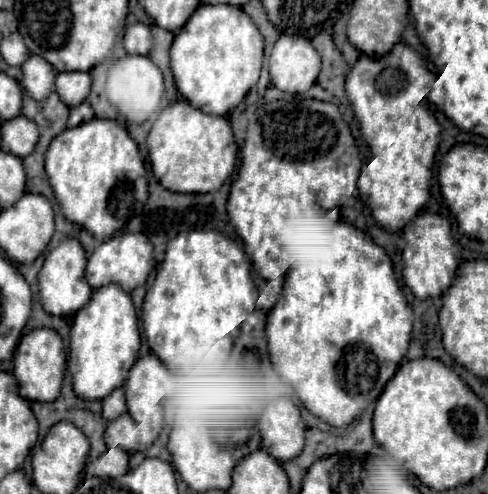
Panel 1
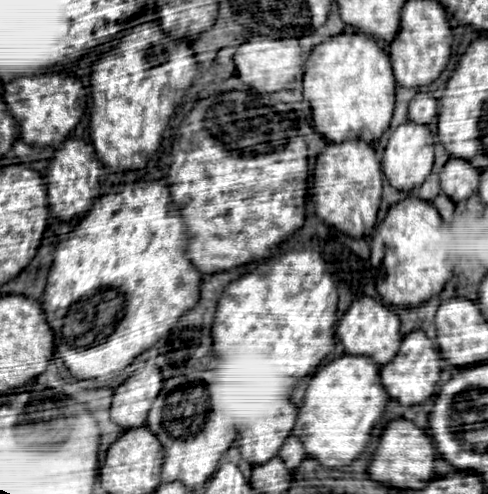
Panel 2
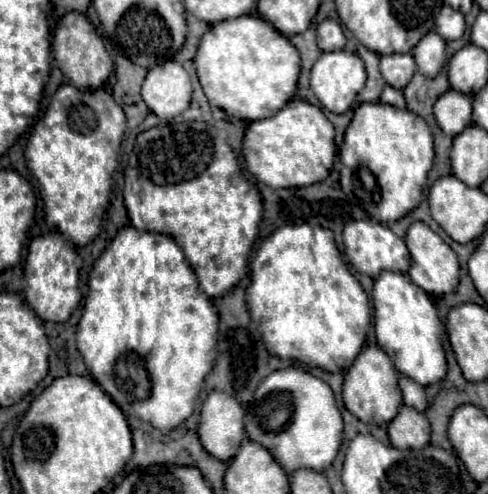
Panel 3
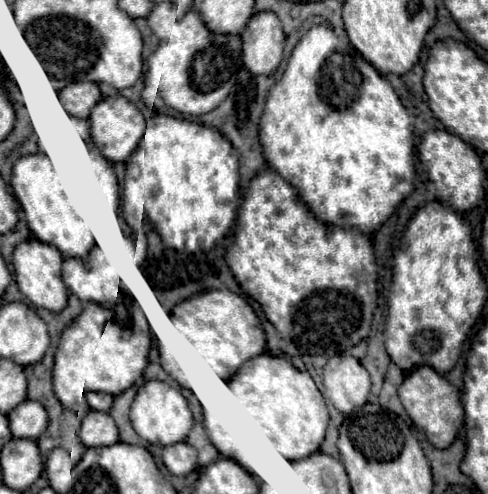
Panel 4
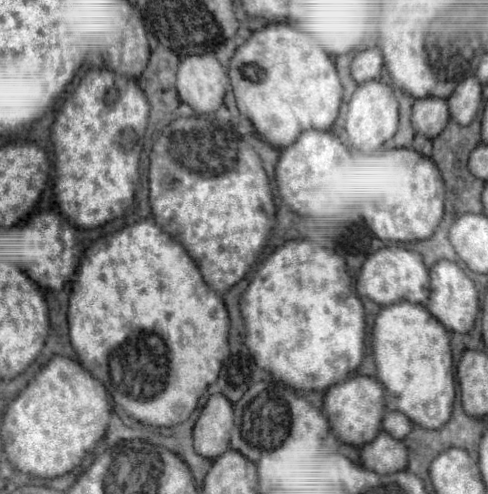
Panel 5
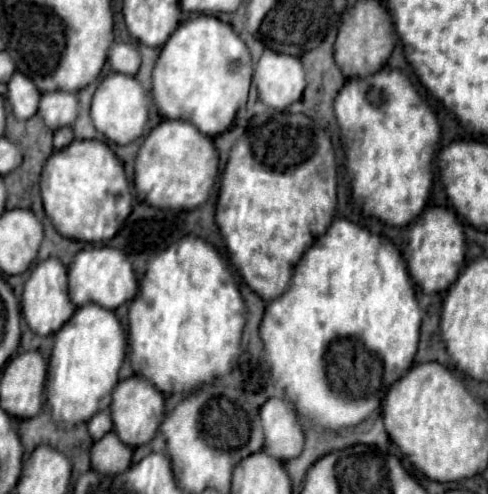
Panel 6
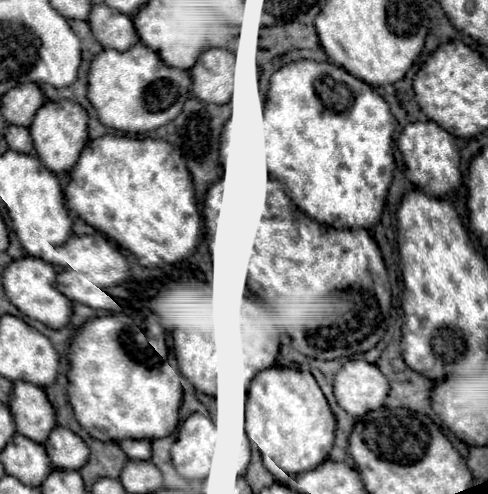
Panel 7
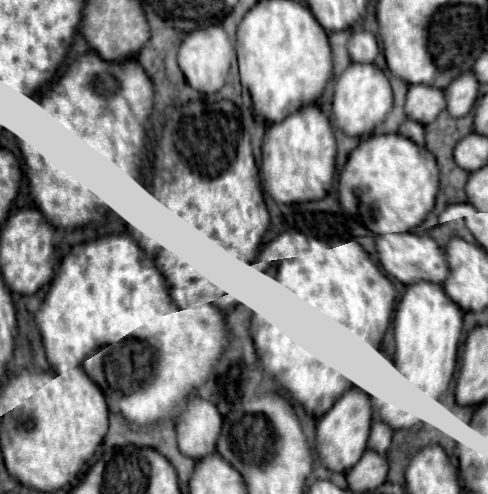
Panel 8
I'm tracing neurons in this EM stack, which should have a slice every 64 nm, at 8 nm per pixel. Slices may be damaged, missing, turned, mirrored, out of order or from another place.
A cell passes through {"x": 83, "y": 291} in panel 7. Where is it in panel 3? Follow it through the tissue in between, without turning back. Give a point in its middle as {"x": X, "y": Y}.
{"x": 370, "y": 247}

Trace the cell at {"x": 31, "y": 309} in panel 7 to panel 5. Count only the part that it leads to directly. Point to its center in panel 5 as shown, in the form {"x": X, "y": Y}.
{"x": 455, "y": 304}

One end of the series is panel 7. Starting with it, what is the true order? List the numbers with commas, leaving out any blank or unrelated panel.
7, 3, 1, 4, 8, 2, 6, 5

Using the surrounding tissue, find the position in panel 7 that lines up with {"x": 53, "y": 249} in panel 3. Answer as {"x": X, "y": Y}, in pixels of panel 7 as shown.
{"x": 436, "y": 178}

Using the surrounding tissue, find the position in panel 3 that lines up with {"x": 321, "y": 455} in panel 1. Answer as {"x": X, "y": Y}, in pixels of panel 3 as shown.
{"x": 188, "y": 464}

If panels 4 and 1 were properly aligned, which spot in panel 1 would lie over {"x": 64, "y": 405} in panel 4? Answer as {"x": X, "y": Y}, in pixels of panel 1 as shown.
{"x": 54, "y": 144}

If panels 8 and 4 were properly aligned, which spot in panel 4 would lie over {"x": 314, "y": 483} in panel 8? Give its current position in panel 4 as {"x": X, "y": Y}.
{"x": 132, "y": 82}

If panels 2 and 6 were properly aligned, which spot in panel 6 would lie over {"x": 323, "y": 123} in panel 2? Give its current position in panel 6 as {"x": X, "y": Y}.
{"x": 222, "y": 119}

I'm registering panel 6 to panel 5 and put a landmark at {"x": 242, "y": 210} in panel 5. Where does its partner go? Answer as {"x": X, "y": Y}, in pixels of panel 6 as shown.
{"x": 247, "y": 207}

